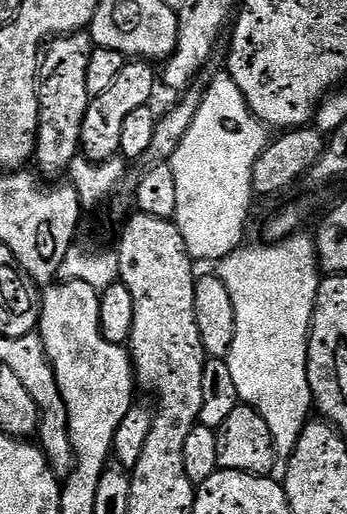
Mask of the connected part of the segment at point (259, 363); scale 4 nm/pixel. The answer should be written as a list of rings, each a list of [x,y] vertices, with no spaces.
[[[225,71],[215,74],[210,79],[209,86],[207,84],[204,86],[201,102],[199,103],[199,111],[195,111],[195,123],[191,123],[187,135],[183,135],[183,143],[179,143],[175,155],[171,158],[173,174],[175,175],[176,195],[176,215],[173,219],[180,228],[180,233],[184,237],[184,242],[187,243],[188,253],[192,259],[199,263],[201,261],[222,259],[221,266],[216,266],[215,272],[217,276],[223,279],[223,283],[227,283],[227,292],[231,294],[231,303],[235,303],[235,343],[231,343],[231,351],[227,358],[231,367],[231,380],[235,382],[238,402],[243,405],[250,405],[255,411],[259,411],[259,415],[263,415],[263,420],[267,423],[267,428],[271,430],[271,439],[275,443],[275,455],[277,456],[271,476],[275,481],[284,482],[289,460],[295,451],[295,443],[299,443],[299,435],[303,432],[305,426],[309,424],[311,410],[313,409],[313,396],[311,395],[309,380],[307,379],[307,347],[309,346],[309,324],[313,318],[313,304],[315,303],[315,295],[317,294],[321,277],[319,276],[319,266],[317,264],[317,242],[310,234],[308,237],[305,231],[298,231],[292,237],[285,238],[284,241],[262,244],[262,249],[235,250],[243,239],[243,229],[251,209],[251,199],[254,200],[255,197],[253,191],[254,167],[256,159],[258,159],[267,144],[265,133],[267,134],[267,127],[251,112],[247,99],[243,95],[243,91],[239,91],[235,79],[231,79],[228,72]]]

